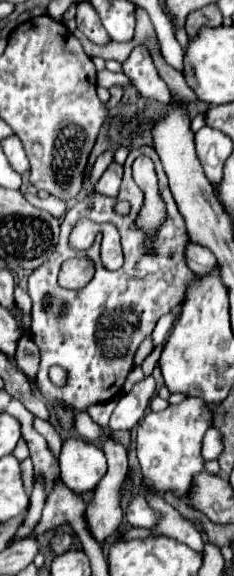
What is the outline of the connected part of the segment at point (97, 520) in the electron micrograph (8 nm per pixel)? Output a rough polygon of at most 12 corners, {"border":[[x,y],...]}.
{"border":[[106,432],[108,472],[96,486],[86,520],[98,542],[122,522],[128,452]]}

